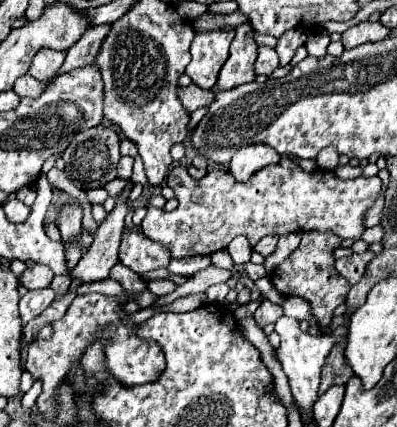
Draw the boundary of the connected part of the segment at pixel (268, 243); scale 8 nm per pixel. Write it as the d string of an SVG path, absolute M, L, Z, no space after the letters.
M273 235L273 237L263 237L257 245L255 245L255 251L257 253L261 253L263 257L267 257L267 255L271 255L273 251L275 251L275 245L277 245L277 235Z

